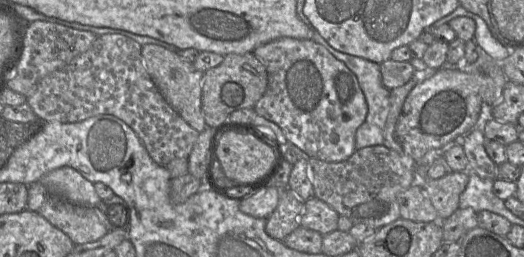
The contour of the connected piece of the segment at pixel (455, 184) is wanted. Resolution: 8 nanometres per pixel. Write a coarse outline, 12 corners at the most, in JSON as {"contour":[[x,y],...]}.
{"contour":[[449,172],[422,185],[439,221],[458,208],[469,172]]}

